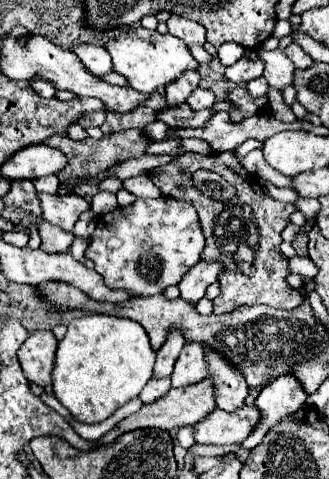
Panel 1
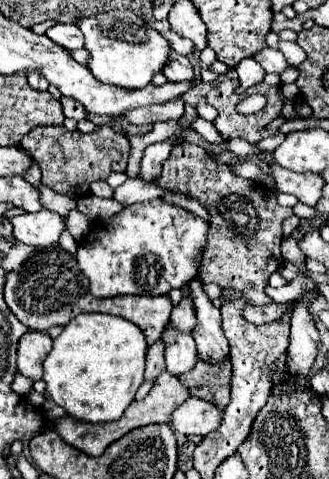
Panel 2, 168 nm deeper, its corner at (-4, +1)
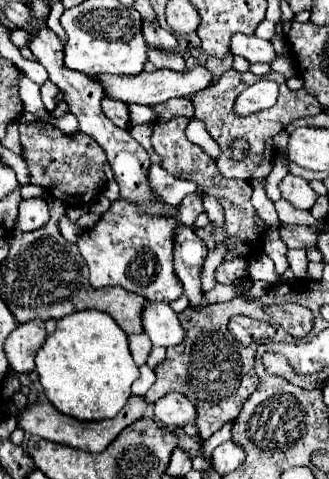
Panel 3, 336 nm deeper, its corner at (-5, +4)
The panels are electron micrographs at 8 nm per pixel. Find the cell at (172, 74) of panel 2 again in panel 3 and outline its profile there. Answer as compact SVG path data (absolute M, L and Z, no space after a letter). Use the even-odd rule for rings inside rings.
M142 20L142 34L144 34L144 40L152 46L152 48L160 48L160 50L178 50L176 46L176 38L172 36L172 32L152 24L152 22L146 22Z

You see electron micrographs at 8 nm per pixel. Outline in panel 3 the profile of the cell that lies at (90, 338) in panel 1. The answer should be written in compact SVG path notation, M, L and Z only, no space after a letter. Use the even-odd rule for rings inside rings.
M82 310L60 318L56 330L36 352L34 362L50 404L82 422L114 418L130 398L130 386L138 378L128 336L108 314L96 310Z

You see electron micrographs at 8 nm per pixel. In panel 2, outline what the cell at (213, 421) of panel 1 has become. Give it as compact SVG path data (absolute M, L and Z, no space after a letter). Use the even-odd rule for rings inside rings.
M197 397L187 399L171 415L173 429L187 437L189 435L205 437L211 431L217 431L219 423L223 423L223 409L211 405L203 399L197 399Z

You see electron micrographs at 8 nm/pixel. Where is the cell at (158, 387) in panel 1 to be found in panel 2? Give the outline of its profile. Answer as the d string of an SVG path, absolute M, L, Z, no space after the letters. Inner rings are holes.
M155 343L147 349L147 369L145 369L145 381L155 383L165 369L165 359L163 359L163 343Z

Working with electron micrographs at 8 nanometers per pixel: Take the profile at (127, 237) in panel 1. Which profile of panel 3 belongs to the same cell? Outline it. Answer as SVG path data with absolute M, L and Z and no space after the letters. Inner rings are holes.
M194 192L186 196L176 210L176 218L158 218L140 214L136 206L126 200L112 202L100 222L94 228L84 230L76 240L76 246L80 248L80 254L90 270L90 284L94 288L122 286L128 292L162 302L172 302L182 296L182 284L176 278L172 266L174 230L180 222L192 228L196 216L204 212L202 194Z

